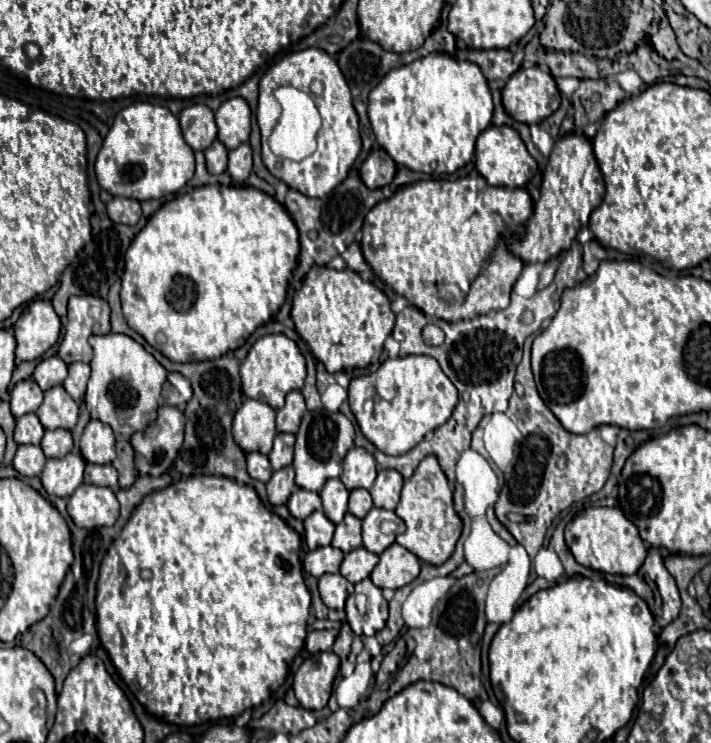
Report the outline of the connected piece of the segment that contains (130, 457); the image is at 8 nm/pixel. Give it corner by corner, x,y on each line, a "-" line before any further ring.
129,441
116,443
116,459
112,461
112,465
118,469
120,487
128,489
138,477
138,471
134,467
134,451

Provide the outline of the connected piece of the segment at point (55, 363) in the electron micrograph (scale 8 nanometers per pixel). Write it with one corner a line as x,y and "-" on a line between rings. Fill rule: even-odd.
52,355
48,359
42,359
36,365
36,371
32,377
40,385
40,389
46,391
54,385
60,385
66,379
66,373
68,373
68,365
58,355

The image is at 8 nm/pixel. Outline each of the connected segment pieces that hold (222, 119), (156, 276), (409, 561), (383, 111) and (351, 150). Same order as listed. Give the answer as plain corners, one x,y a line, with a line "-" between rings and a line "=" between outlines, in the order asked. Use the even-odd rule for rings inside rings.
242,97
226,99
220,105
220,109
216,111
218,139
228,149
234,149
236,145
248,141
248,137
250,137
250,123
252,123
252,113
250,113
248,103
=
202,185
196,187
188,193
180,193
178,197
166,201
150,219
148,223
140,229
140,233
132,239
128,251
126,251
126,267
124,267
124,275
122,275
122,291
120,291
120,299
122,299
122,311
124,317
128,321
128,325
132,325
132,329
142,335
154,349
158,349
164,357
168,357
170,361
210,361
216,359
228,351
234,351
238,347
244,345
244,341
266,321
270,321
280,305
286,299
286,287
288,287
288,279
292,277
292,271
296,267
298,261
298,229
292,221
292,217
288,215
288,211
268,193
250,187
250,185
=
392,543
374,567
370,579
382,589
400,589
414,581
420,573
420,559
398,543
=
430,53
388,71
368,97
376,141
396,165
430,175
454,173
472,159
476,137
490,127
492,109
488,81
480,67
446,53
=
308,47
296,53
286,55
282,61
278,61
272,69
266,71
266,75
260,79
260,113
256,115
260,131
262,131
262,161
268,167
268,171
282,179
288,187
308,195
308,197
324,197
328,195
344,177
348,175
350,167
354,165
362,139
360,139
360,129
358,129
358,115
352,105
352,95
350,87
338,67
338,63
322,49
-
292,85
304,93
310,93
310,97
316,101
316,107
322,115
322,129
318,133
318,149
302,159
300,163
288,161
274,157
274,153
268,147
268,135
272,133
272,127
276,125
276,97
274,91
278,87

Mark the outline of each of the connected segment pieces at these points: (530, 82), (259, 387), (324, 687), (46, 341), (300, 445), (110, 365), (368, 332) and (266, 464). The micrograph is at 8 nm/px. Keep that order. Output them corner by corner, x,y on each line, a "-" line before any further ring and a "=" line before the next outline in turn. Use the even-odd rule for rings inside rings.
540,67
520,69
502,89
502,101
506,113
516,121
530,125
544,121
558,109
560,91
548,71
=
282,333
260,337
246,359
240,365
242,391
250,399
258,399
268,403
272,409
280,409
284,405
284,397
288,391
302,389
306,379
306,363
298,345
=
332,651
314,653
300,665
292,688
304,709
322,709
328,703
338,669
340,659
=
32,301
14,323
16,359
32,361
48,351
60,337
60,317
50,301
=
326,409
306,411
294,445
292,467
296,471
296,485
308,491
320,491
328,479
340,475
342,459
350,447
354,447
354,425
346,415
330,413
=
92,335
90,345
94,349
94,359
90,363
92,375
88,381
84,403
92,419
104,421
116,435
124,437
144,431
156,419
160,391
168,371
128,335
=
314,265
302,289
294,295
292,321
298,335
308,343
316,359
324,363
326,371
338,373
350,367
368,367
392,333
396,315
390,309
390,299
356,271
=
246,453
246,463
248,463
248,473
250,477
258,481
268,481
272,477
272,467
266,455
262,453

